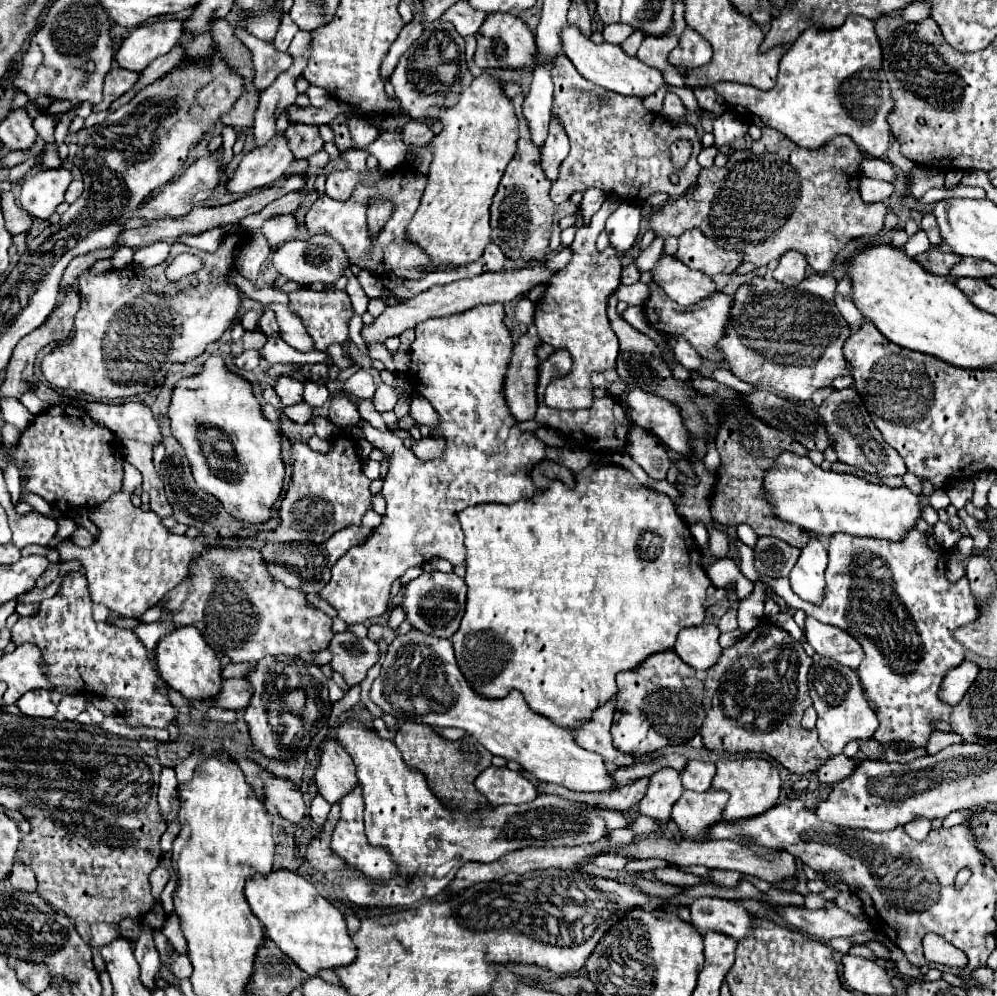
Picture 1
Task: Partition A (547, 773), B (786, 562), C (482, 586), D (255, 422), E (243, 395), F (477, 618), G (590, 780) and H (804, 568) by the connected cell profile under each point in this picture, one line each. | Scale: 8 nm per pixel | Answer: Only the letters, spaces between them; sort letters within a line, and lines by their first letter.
A G
B
C F
D E
H

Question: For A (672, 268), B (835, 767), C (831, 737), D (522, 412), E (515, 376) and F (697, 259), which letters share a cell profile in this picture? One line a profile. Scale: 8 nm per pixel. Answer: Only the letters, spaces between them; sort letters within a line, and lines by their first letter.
A
B
C
D E
F

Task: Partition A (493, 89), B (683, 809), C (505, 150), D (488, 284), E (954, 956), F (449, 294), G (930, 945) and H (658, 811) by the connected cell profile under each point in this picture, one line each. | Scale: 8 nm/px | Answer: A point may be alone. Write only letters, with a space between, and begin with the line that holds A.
A C
B
D F
E G
H

